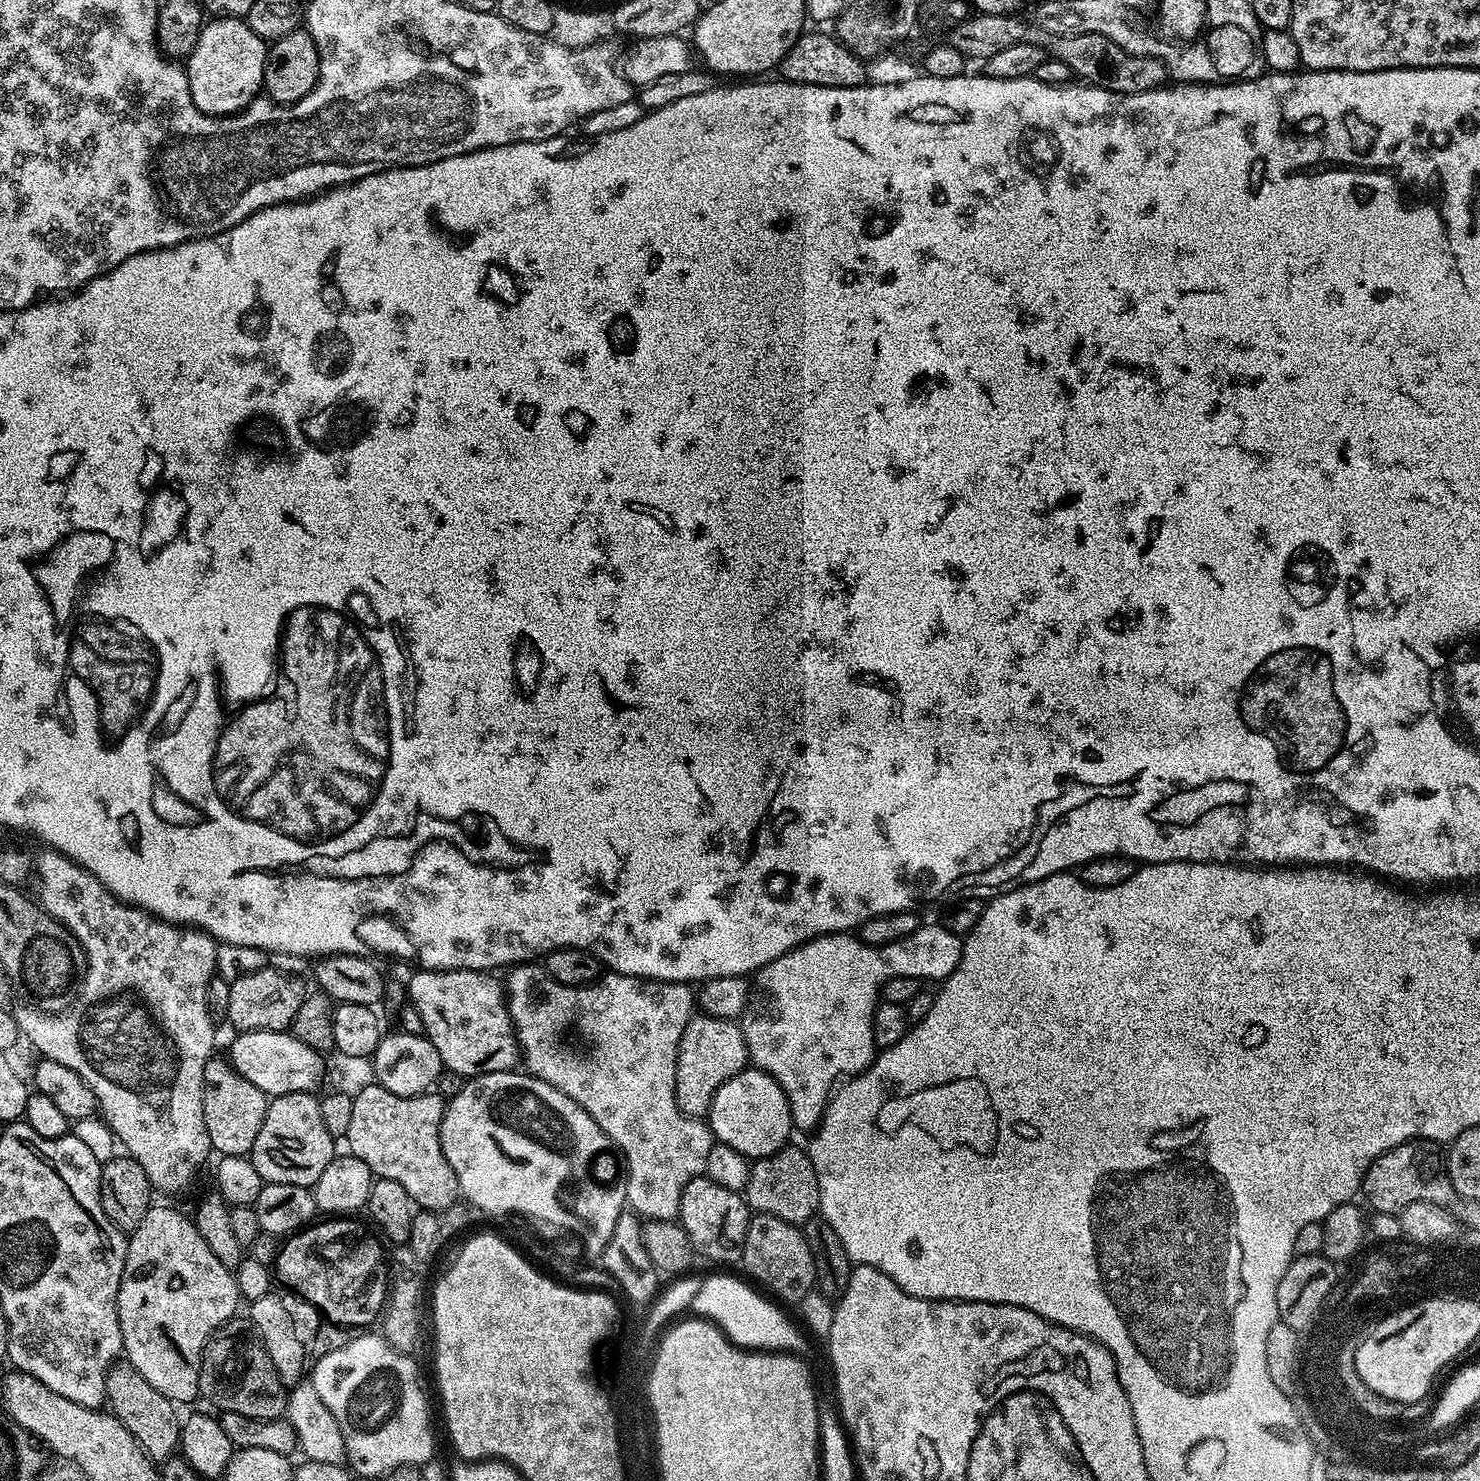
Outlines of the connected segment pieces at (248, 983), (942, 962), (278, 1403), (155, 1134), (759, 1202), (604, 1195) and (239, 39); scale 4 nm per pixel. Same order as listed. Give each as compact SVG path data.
M275 966L258 970L254 974L246 974L230 983L230 1010L227 1023L241 1032L287 1032L294 1022L294 1014L298 1014L298 1006L302 1006L306 995L306 987L296 976L287 976L279 972Z
M936 922L936 924L927 924L925 923L923 926L916 928L914 934L910 934L898 942L890 942L889 944L867 944L866 941L860 939L859 935L845 934L842 932L833 932L831 936L819 936L813 940L807 940L806 943L798 945L797 948L790 949L786 954L782 954L782 958L774 958L774 962L762 966L751 977L748 1000L745 1001L744 1009L738 1017L741 1036L746 1044L749 1061L755 1067L759 1068L761 1072L770 1074L770 1078L774 1078L774 1082L778 1082L778 1086L782 1086L782 1090L786 1094L788 1105L790 1106L793 1125L797 1129L815 1129L824 1116L824 1110L828 1107L829 1099L833 1095L838 1082L865 1072L872 1065L872 1061L876 1059L878 1049L874 1042L872 1023L874 1022L876 1006L882 999L882 989L886 983L896 976L919 977L921 975L920 972L940 972L939 974L947 974L954 971L958 966L960 955L964 949L963 939L954 935L950 930L946 930L943 923Z
M233 1318L213 1332L200 1359L200 1396L221 1413L233 1412L255 1420L278 1420L288 1411L289 1389L278 1378L270 1354L247 1319Z
M45 851L45 856L40 860L40 896L39 903L47 910L55 920L65 924L78 938L78 942L84 948L86 967L82 973L82 983L71 1004L62 1012L42 1012L39 1010L28 1010L23 1017L19 1017L18 1023L21 1033L40 1051L39 1055L45 1060L62 1062L62 1066L70 1066L94 1090L99 1115L112 1128L119 1147L129 1156L133 1156L146 1170L146 1178L152 1183L153 1189L160 1192L180 1192L188 1188L196 1180L200 1167L204 1164L208 1152L213 1151L210 1138L206 1134L206 1122L202 1110L202 1098L204 1097L204 1071L206 1062L213 1059L212 1043L216 1040L214 1021L210 1018L206 1006L206 990L208 983L216 975L216 950L217 941L213 940L206 932L199 928L190 928L178 924L170 924L166 920L145 912L143 908L135 908L133 904L125 904L119 900L94 874L86 871L81 864L75 864L70 858L66 858L60 852Z
M785 1146L774 1154L753 1159L742 1195L753 1213L782 1218L782 1222L803 1226L807 1220L817 1215L820 1207L820 1187L816 1167L812 1165L807 1151L803 1147L792 1147Z
M513 1070L511 1072L491 1072L481 1076L473 1076L462 1086L458 1094L454 1094L447 1101L444 1117L440 1123L440 1145L442 1154L446 1154L446 1162L454 1170L454 1174L460 1183L460 1196L467 1203L478 1206L485 1214L495 1214L503 1209L523 1209L524 1212L533 1212L538 1216L548 1217L549 1220L560 1221L560 1224L571 1225L574 1229L579 1229L580 1233L586 1237L588 1248L603 1257L604 1247L610 1242L614 1234L614 1222L618 1222L620 1213L626 1208L626 1165L624 1157L612 1139L562 1090L550 1086L550 1082L542 1082L536 1076L524 1070Z
M229 15L209 19L198 34L194 50L186 57L194 106L207 116L231 116L242 111L261 95L268 50L269 45L250 30L247 19Z

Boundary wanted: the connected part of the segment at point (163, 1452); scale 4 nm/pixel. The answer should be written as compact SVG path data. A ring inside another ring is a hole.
M118 1364L109 1369L105 1377L105 1399L111 1413L137 1438L149 1458L162 1462L175 1451L181 1426L177 1407L154 1390L132 1365Z

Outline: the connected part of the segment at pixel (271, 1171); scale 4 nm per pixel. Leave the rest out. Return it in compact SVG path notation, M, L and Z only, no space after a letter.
M291 1092L269 1099L266 1118L262 1118L262 1130L258 1130L258 1138L254 1138L250 1158L265 1184L311 1189L318 1178L322 1178L322 1170L326 1170L338 1154L336 1144L322 1123L319 1099L310 1092Z

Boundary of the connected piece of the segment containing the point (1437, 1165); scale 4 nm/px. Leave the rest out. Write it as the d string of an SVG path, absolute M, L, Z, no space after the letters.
M1414 1140L1399 1144L1383 1152L1366 1170L1362 1185L1362 1196L1368 1199L1373 1213L1388 1212L1399 1214L1410 1202L1430 1202L1448 1206L1457 1199L1454 1186L1448 1177L1445 1157L1435 1143Z

